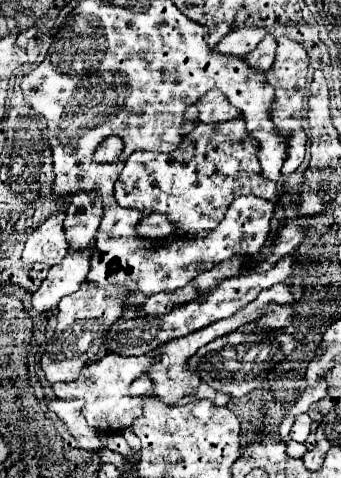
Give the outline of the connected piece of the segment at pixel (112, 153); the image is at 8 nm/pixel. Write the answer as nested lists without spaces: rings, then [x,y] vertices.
[[[108,136],[108,138],[96,148],[96,154],[94,154],[96,162],[100,162],[100,164],[112,164],[112,162],[116,162],[116,158],[120,156],[122,146],[124,146],[124,142],[122,142],[120,136]]]

